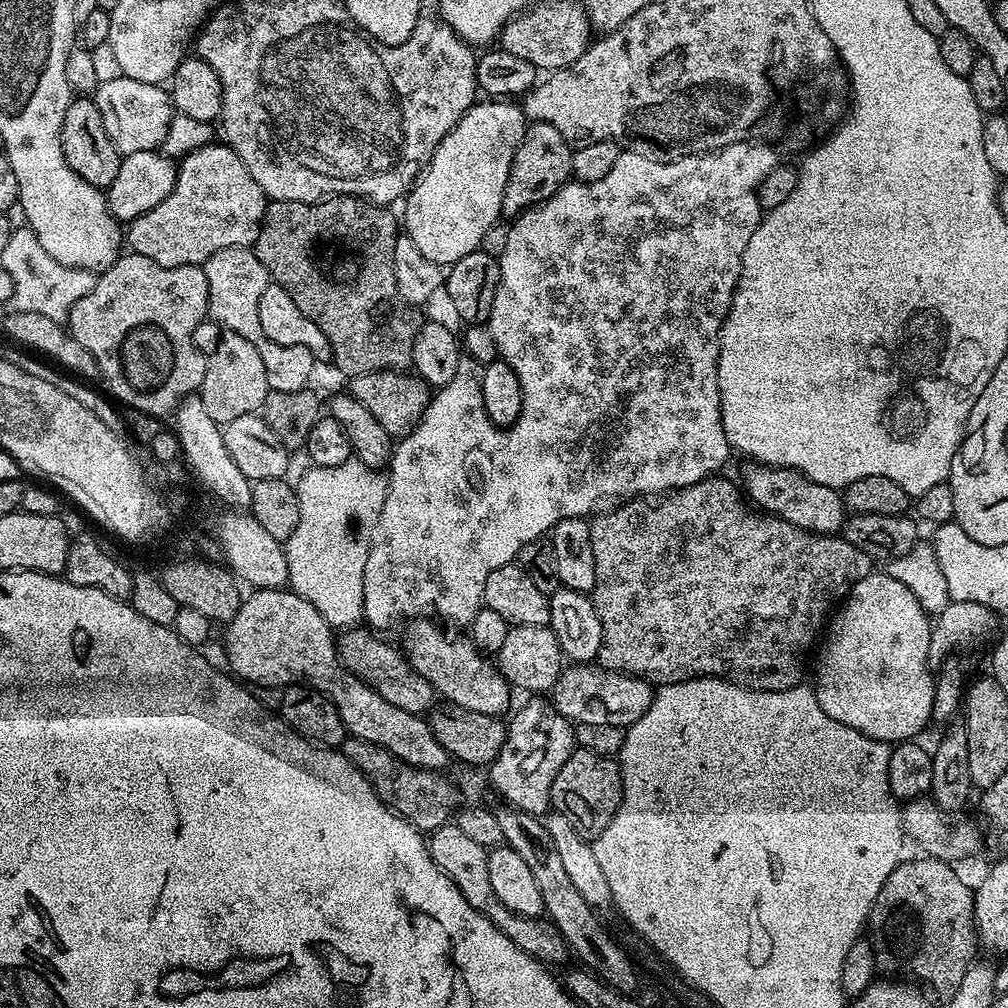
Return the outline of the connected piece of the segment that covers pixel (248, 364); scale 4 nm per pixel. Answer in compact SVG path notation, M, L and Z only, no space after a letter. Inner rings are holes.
M209 319L194 330L194 342L206 358L206 378L202 378L198 395L210 418L223 426L234 422L234 418L242 418L242 414L259 413L270 389L266 382L266 366L262 366L262 357L254 350L254 345L246 342L242 334L234 334L234 330L226 330Z

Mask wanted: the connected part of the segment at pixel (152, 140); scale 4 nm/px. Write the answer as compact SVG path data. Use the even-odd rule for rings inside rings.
M116 74L113 80L101 79L96 86L94 99L98 110L102 110L106 134L110 134L110 142L114 142L121 157L154 152L163 145L171 128L174 109L171 95L161 85L138 82L138 78Z

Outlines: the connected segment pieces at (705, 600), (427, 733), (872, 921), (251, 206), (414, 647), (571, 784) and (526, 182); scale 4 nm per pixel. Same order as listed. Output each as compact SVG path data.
M717 474L689 488L677 488L671 494L665 495L659 501L661 504L657 508L652 505L655 504L652 502L625 502L607 512L599 513L591 521L590 546L594 546L596 581L590 595L598 614L598 622L602 622L602 638L604 639L598 660L611 672L625 671L631 675L640 676L656 686L695 680L698 676L717 676L720 680L729 680L732 684L737 684L739 688L746 688L753 692L790 690L803 681L800 679L804 676L804 655L808 651L809 653L813 651L830 613L843 601L848 591L858 581L866 578L868 573L873 571L872 557L858 550L858 546L846 542L843 535L823 536L817 532L807 532L790 522L779 520L776 516L761 514L749 507L737 485L736 489L730 481L723 480L722 477L723 475Z
M287 587L257 588L252 597L240 601L238 614L234 614L234 618L227 621L225 628L228 628L224 632L224 652L228 655L229 664L227 667L245 685L283 690L289 684L307 684L315 692L321 692L333 704L340 715L340 721L344 723L345 733L351 739L382 746L413 768L447 769L450 757L438 742L438 738L434 738L431 723L423 715L415 716L406 710L398 710L398 706L390 706L390 702L386 702L382 694L378 694L373 688L366 686L366 682L357 678L340 660L340 649L333 625L328 624L326 618L318 614L318 610L314 610L314 606L310 606L310 602L306 602L306 598L302 598L297 592Z
M905 859L886 878L868 916L867 927L872 928L870 941L881 973L900 974L905 968L917 976L915 979L921 985L932 987L941 998L947 998L962 986L966 970L977 959L976 897L949 861L920 859L924 860Z
M224 142L206 144L179 161L174 190L170 190L170 194L166 194L166 198L162 198L162 202L158 202L154 210L146 210L146 214L127 225L126 244L131 251L142 254L142 258L158 262L158 266L203 266L210 254L218 254L218 250L252 248L269 203L262 186L254 182L250 170L246 170L246 162L238 158L234 149Z
M416 618L407 625L404 632L403 651L408 657L414 671L422 674L426 682L436 689L441 697L444 696L449 705L465 708L478 714L503 717L504 711L511 702L513 693L510 685L501 674L499 667L492 664L485 653L479 651L471 639L451 640L439 623L428 618Z
M573 750L570 758L566 758L566 766L558 770L558 778L554 778L550 804L556 814L570 822L578 835L594 838L606 830L623 796L624 781L620 779L620 765L615 759L593 752Z
M531 121L528 129L524 131L524 137L514 154L514 162L510 166L510 178L506 182L506 194L502 194L503 215L508 216L508 218L515 218L520 213L527 212L530 208L535 208L546 198L550 198L555 194L562 185L569 183L572 176L573 151L573 145L568 144L566 138L562 138L562 134L558 134L558 130L554 130L554 126L550 126L550 122Z

